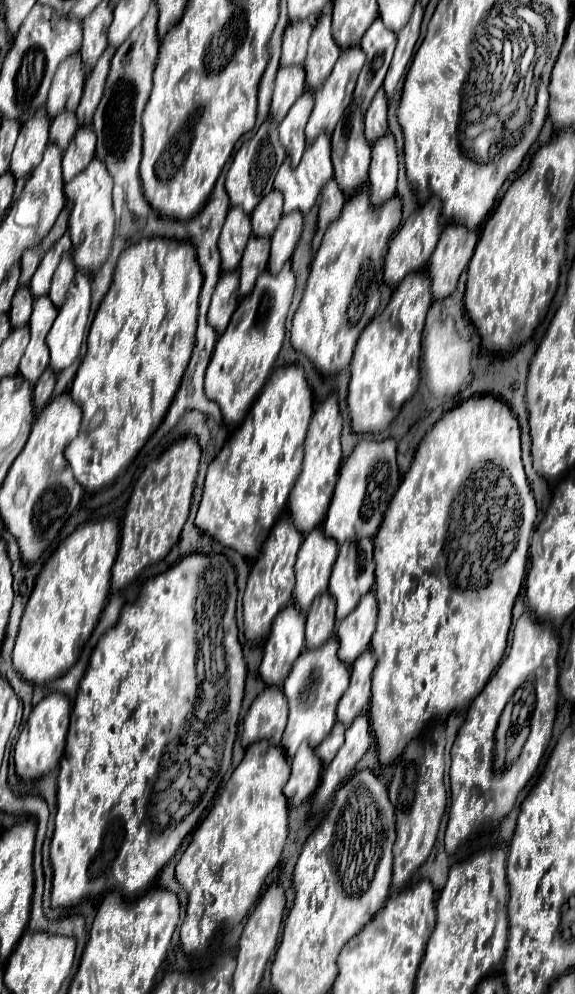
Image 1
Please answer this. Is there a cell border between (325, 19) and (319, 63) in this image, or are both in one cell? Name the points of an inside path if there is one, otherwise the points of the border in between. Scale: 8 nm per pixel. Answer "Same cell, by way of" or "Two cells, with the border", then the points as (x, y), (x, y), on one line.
Same cell, by way of (324, 42)

